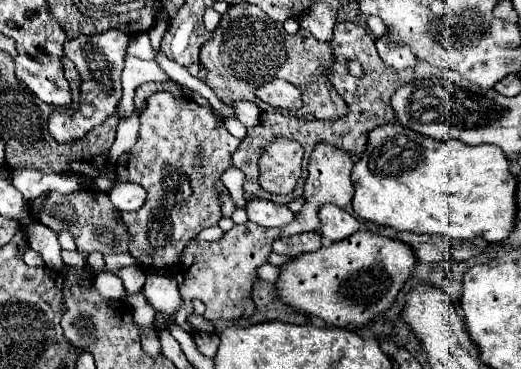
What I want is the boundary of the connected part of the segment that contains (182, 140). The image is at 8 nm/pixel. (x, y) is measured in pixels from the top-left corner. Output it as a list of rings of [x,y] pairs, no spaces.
[[[157,92],[147,100],[147,108],[141,114],[137,144],[117,160],[115,167],[119,183],[141,184],[147,190],[145,206],[137,212],[125,212],[121,216],[129,232],[129,254],[137,260],[143,272],[177,266],[185,244],[203,228],[215,226],[221,220],[221,202],[215,184],[229,168],[229,154],[233,154],[237,146],[239,140],[225,130],[211,108],[201,108],[191,98],[175,98],[169,92]]]

